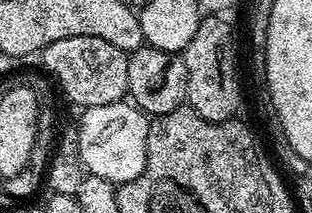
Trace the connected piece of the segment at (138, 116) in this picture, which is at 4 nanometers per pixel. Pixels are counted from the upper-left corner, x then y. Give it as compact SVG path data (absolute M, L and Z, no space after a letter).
M124 100L113 104L88 106L79 118L78 161L87 174L101 176L116 184L132 182L141 176L147 159L149 118L138 106Z

